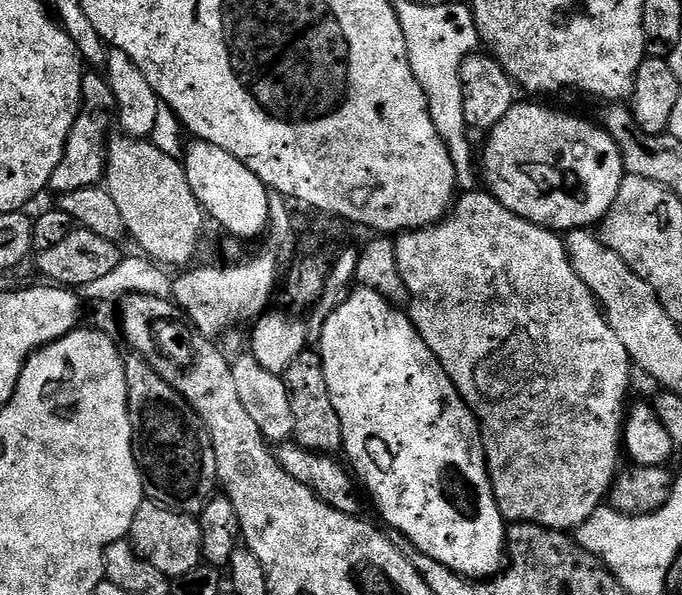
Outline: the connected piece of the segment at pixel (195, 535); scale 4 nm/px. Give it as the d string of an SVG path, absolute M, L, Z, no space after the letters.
M147 498L142 506L138 506L138 514L134 514L130 543L136 547L139 556L150 562L150 566L162 570L162 574L169 578L190 574L190 570L201 567L204 558L199 519L184 512L175 512L173 508L164 508Z

